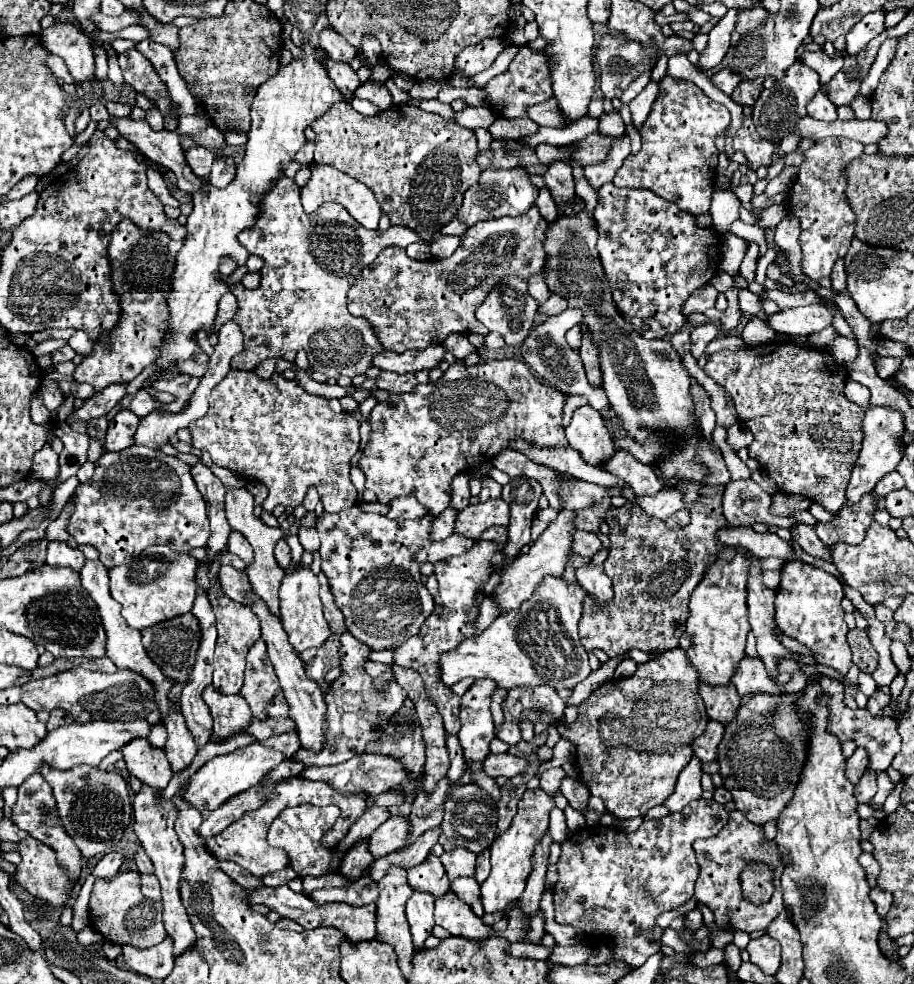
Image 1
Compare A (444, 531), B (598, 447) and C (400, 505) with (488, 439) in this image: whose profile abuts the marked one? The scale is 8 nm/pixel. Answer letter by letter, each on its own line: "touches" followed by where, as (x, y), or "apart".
A: touches (441, 511)
B: touches (565, 437)
C: touches (415, 498)

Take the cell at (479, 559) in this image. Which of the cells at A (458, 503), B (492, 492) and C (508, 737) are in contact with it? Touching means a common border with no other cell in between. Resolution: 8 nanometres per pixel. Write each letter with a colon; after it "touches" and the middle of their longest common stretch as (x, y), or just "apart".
A: apart
B: apart
C: apart

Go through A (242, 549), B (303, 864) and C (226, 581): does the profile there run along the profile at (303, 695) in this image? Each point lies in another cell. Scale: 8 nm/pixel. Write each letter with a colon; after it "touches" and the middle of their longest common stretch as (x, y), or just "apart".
A: apart
B: apart
C: touches (250, 597)

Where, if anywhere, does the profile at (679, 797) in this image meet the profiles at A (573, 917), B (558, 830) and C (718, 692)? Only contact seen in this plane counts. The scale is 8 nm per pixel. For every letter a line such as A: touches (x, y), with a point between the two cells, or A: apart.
A: touches (685, 805)
B: apart
C: apart

